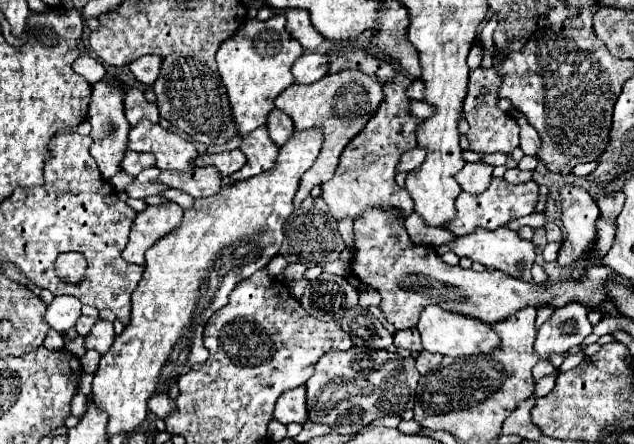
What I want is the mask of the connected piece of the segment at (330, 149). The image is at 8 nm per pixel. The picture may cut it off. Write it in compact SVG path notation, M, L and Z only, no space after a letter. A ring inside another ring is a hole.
M344 69L340 73L326 75L320 81L310 85L294 83L276 97L276 107L292 117L296 131L312 129L312 127L320 127L324 131L324 145L314 165L302 175L300 189L294 199L294 207L298 207L310 195L312 187L332 179L338 167L340 153L344 151L348 141L352 141L352 137L356 137L364 129L364 125L368 123L368 117L372 117L372 113L376 113L376 109L380 107L380 101L384 101L380 81L356 69Z

